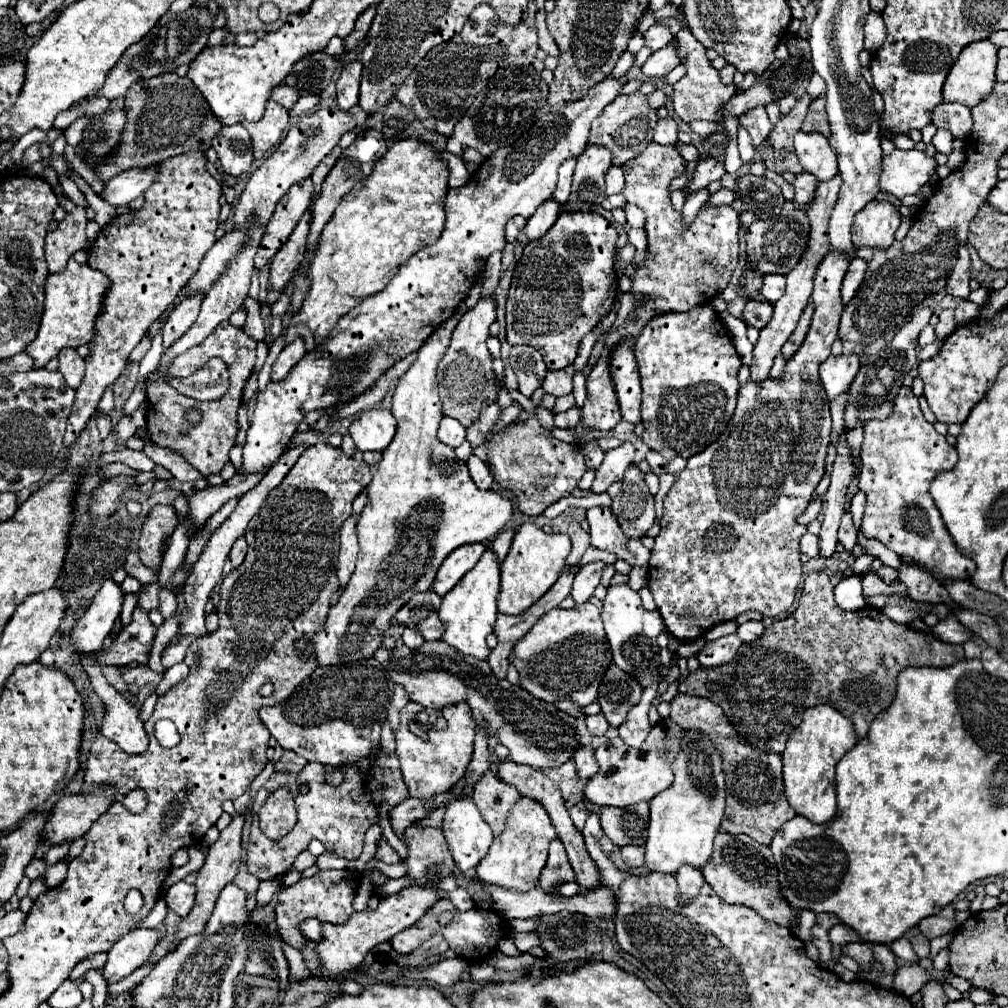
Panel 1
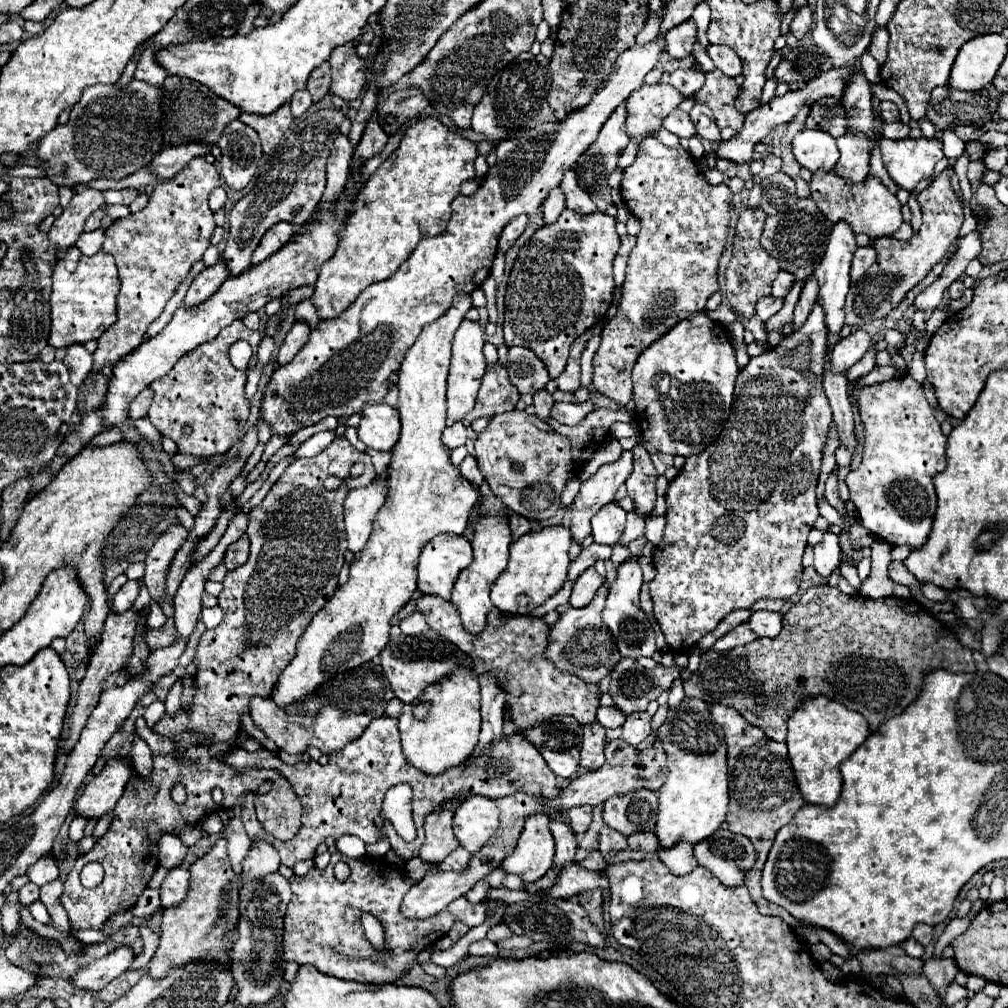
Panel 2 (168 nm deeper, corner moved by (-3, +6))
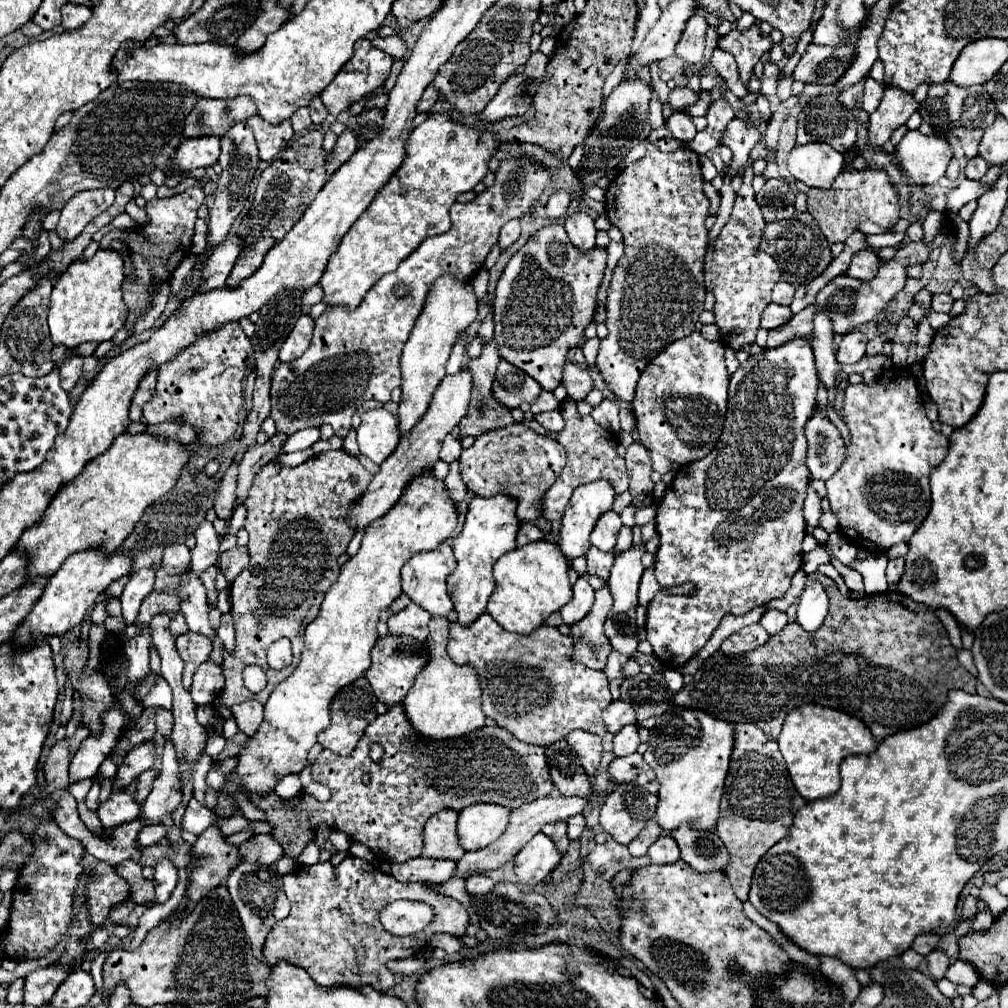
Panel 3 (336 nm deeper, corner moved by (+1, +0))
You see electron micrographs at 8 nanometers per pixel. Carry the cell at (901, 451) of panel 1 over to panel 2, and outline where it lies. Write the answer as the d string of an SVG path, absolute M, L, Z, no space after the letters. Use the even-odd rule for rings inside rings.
M909 374L859 388L855 398L865 434L863 462L847 474L845 484L857 508L859 522L891 546L923 546L937 508L933 476L947 466L947 436L941 432L921 384Z

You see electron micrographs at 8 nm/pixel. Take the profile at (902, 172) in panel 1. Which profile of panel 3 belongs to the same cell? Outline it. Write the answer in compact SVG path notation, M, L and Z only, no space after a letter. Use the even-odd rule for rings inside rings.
M909 130L895 146L895 158L913 184L935 184L945 174L953 158L953 148L937 136L923 136L919 130Z

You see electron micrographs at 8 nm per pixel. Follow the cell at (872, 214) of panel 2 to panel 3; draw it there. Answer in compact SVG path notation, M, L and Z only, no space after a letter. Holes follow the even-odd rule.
M863 170L863 172L853 172L853 180L849 178L849 172L845 174L845 190L837 188L811 188L807 192L807 204L809 204L809 214L817 220L821 232L825 238L833 242L845 242L847 236L853 232L859 232L859 226L863 222L875 222L877 226L885 230L893 230L895 224L899 222L899 202L897 202L897 192L891 186L891 180L885 170Z

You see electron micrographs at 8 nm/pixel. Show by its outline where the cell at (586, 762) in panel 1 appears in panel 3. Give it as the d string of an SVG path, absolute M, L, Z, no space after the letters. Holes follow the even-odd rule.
M573 730L567 736L567 742L579 754L581 766L585 768L585 772L589 776L593 776L597 772L597 768L599 768L599 760L601 760L601 752L603 752L601 736L593 734L593 732L585 732L585 730Z

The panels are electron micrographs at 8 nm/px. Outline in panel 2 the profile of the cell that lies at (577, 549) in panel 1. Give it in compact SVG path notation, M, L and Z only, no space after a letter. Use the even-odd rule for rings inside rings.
M623 450L621 458L619 458L617 462L601 466L591 478L587 478L585 482L581 482L581 488L579 488L579 492L577 492L575 500L573 500L573 506L571 506L571 526L569 526L573 538L575 538L579 544L591 534L591 524L589 524L589 522L591 522L593 514L595 514L599 508L603 508L605 504L609 504L609 502L615 500L617 488L629 478L629 474L631 474L631 450Z

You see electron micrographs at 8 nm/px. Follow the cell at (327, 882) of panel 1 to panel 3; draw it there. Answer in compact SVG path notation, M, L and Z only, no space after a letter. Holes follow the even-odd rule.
M355 856L343 858L341 864L337 864L337 866L333 866L331 862L317 862L313 866L297 866L291 874L283 876L283 890L285 890L289 902L291 902L291 914L271 928L271 932L267 936L267 942L265 942L265 948L263 948L263 956L265 956L265 960L271 968L281 960L285 960L293 966L305 968L309 972L309 976L319 986L325 986L325 988L373 986L379 992L389 992L395 986L395 976L387 968L389 960L419 956L427 948L433 934L447 932L447 934L453 934L453 936L463 936L467 926L469 926L467 910L457 900L435 892L425 882L401 884L401 882L393 880L391 874L385 874L377 866L373 866L373 864L369 864L361 858L355 858ZM399 898L425 900L427 904L431 904L435 908L433 922L425 930L421 930L413 936L395 936L395 934L387 932L383 928L381 920L379 920L379 912L387 904L391 904Z

